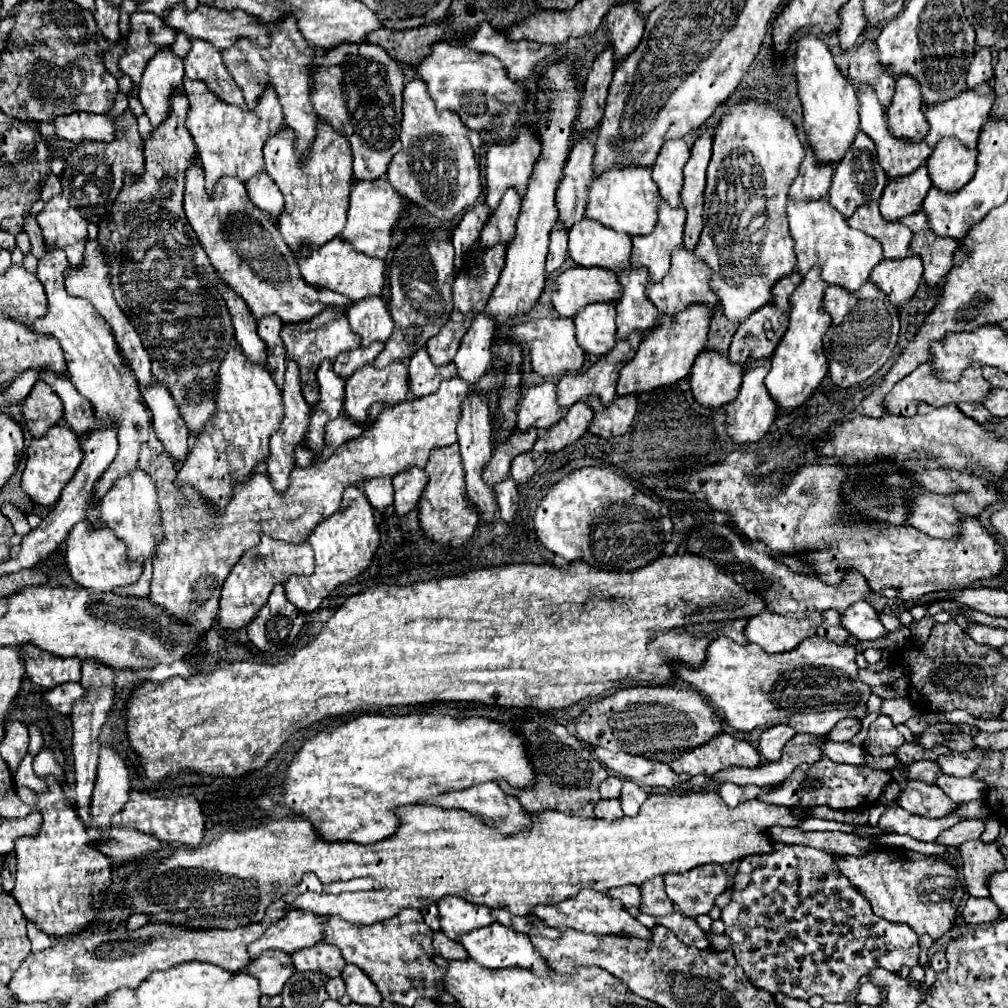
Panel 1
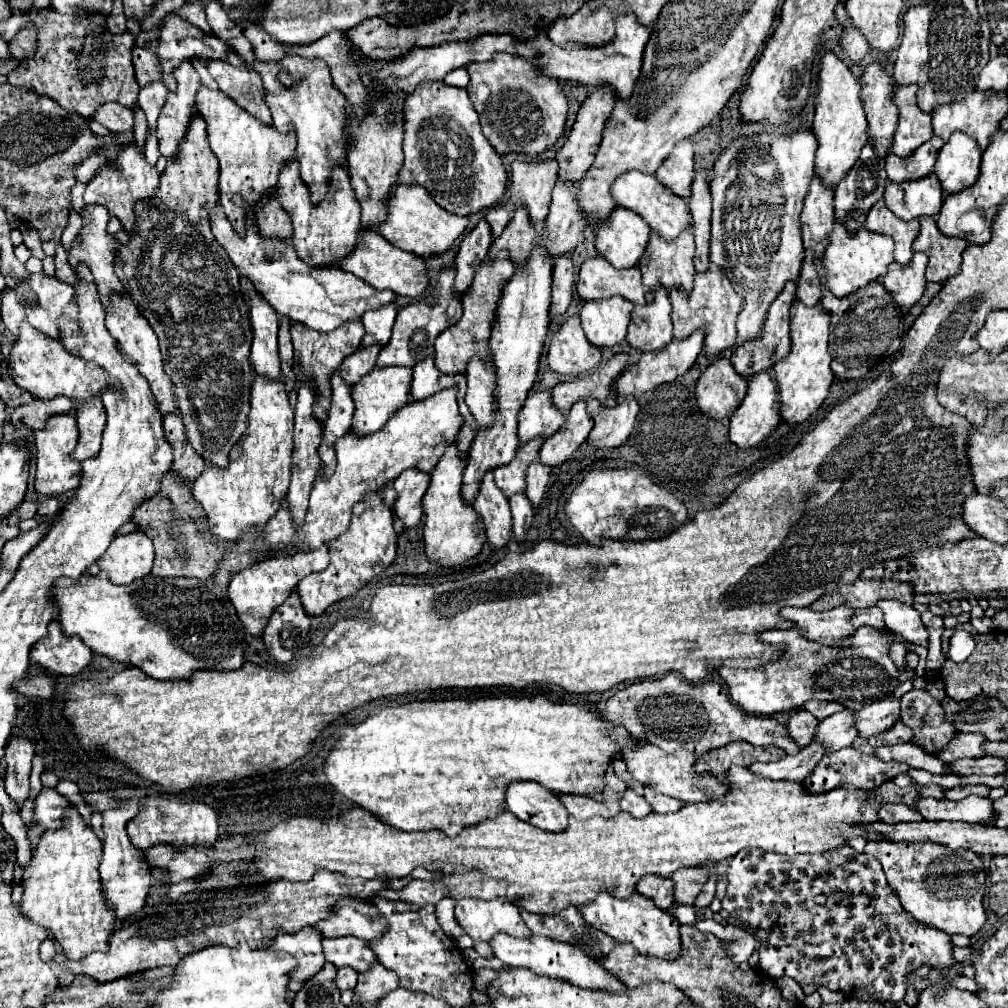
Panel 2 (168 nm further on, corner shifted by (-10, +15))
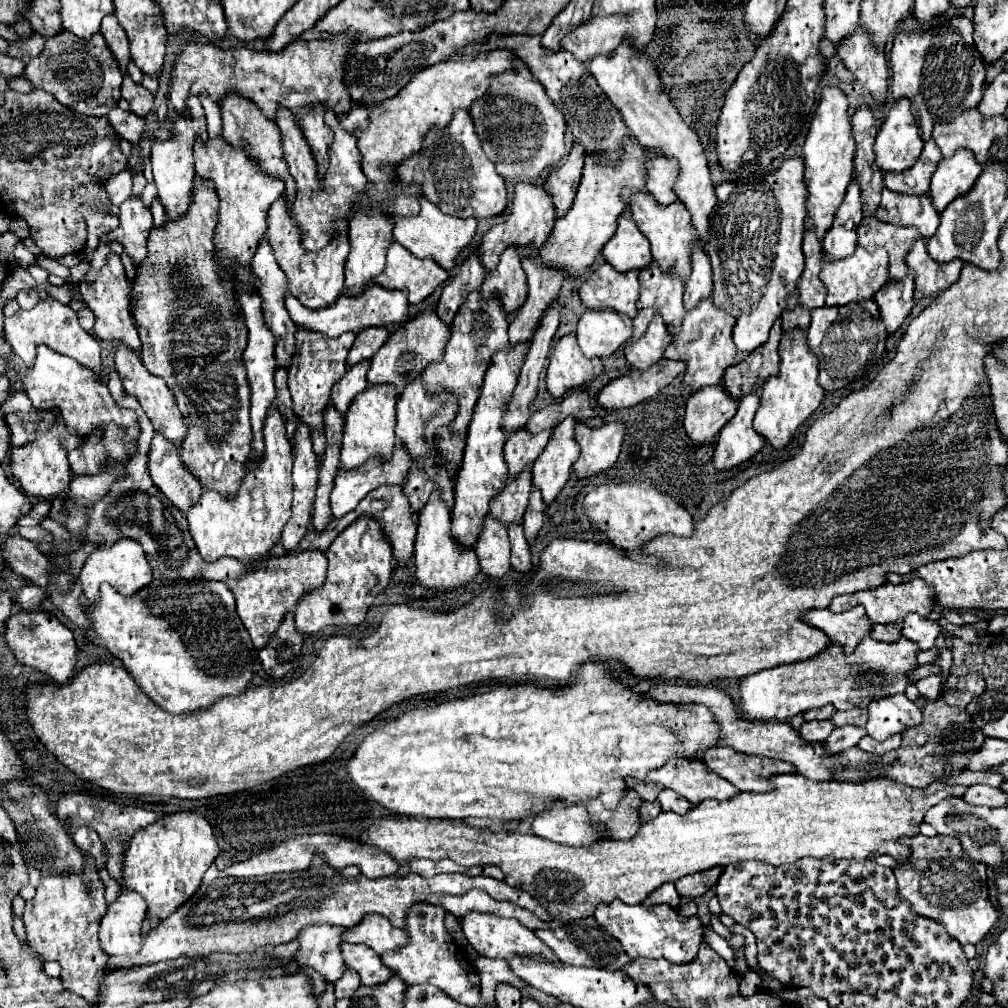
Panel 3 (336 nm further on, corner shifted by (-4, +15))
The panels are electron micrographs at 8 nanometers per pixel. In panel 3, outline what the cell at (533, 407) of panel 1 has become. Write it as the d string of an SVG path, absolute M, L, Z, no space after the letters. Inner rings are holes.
M524 426L508 434L504 444L504 458L508 464L510 478L516 476L516 472L520 472L524 464L532 464L538 458L542 448L548 444L550 436L552 436L552 430L542 430L538 434L532 434Z

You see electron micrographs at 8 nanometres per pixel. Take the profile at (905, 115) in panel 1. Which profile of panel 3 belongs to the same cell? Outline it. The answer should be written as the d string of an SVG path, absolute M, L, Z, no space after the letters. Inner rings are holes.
M898 98L882 122L874 148L884 172L908 170L920 156L924 140L910 112L910 100Z

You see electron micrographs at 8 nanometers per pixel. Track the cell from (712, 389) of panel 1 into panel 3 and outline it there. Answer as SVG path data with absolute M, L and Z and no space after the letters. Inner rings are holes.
M716 384L700 388L688 398L684 428L694 442L712 442L722 426L736 414L738 398L730 396L724 390L724 384Z

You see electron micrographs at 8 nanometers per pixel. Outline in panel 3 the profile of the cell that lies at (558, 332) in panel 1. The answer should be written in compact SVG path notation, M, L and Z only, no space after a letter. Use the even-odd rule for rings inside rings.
M566 334L560 338L552 354L548 356L546 388L552 396L560 398L568 390L588 380L594 380L600 372L602 372L602 360L586 358L576 344L576 334Z

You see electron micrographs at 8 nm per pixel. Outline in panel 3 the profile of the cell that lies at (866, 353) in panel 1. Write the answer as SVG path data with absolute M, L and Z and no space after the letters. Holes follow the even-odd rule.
M874 300L852 302L846 306L822 306L822 308L812 310L812 322L808 326L808 346L818 356L818 362L820 362L818 384L826 392L834 392L834 390L848 386L850 382L860 378L870 366L874 366L878 360L884 358L886 340L888 340L888 330L886 330L882 316L880 316L880 308Z

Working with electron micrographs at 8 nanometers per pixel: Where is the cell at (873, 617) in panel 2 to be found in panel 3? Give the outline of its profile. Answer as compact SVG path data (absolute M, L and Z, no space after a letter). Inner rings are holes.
M872 624L870 636L882 642L892 642L892 640L898 640L900 630L896 624Z

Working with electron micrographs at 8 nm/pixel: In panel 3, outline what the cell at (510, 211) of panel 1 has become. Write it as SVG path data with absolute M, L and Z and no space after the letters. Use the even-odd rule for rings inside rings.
M508 246L500 254L498 266L486 274L480 292L482 296L500 292L500 300L506 312L514 312L520 308L520 304L524 304L524 296L528 294L528 284L526 284L526 272L520 264L520 252L516 246Z

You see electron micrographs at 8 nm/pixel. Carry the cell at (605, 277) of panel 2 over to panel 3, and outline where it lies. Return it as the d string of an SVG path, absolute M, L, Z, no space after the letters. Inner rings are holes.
M600 264L578 290L588 308L610 308L636 318L638 270L616 272L610 264Z

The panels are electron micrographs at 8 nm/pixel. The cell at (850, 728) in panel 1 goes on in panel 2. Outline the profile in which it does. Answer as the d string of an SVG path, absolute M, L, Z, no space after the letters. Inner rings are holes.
M884 698L856 712L856 728L862 738L870 738L870 736L876 736L878 732L886 732L886 728L890 728L894 720L900 720L898 698Z

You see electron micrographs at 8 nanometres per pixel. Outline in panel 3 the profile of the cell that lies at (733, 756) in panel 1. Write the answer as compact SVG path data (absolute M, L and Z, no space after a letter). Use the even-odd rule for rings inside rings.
M722 746L706 750L702 760L712 772L726 778L740 792L758 794L758 792L772 790L772 786L764 780L764 776L778 774L778 772L796 772L792 764L780 764L764 756L744 754L744 752L736 752L732 748L722 748Z

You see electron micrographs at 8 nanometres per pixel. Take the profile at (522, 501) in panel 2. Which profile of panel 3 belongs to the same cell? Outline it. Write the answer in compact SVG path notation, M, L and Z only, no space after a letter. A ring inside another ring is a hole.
M520 524L508 526L508 534L512 546L512 568L518 572L528 572L532 568L532 562L530 562L530 548L524 538L522 526Z

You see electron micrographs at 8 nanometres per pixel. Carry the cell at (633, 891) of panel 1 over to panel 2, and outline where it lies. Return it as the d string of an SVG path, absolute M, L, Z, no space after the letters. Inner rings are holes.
M646 876L638 882L636 890L654 900L658 908L670 908L674 904L674 882L672 878L658 878L658 876Z

